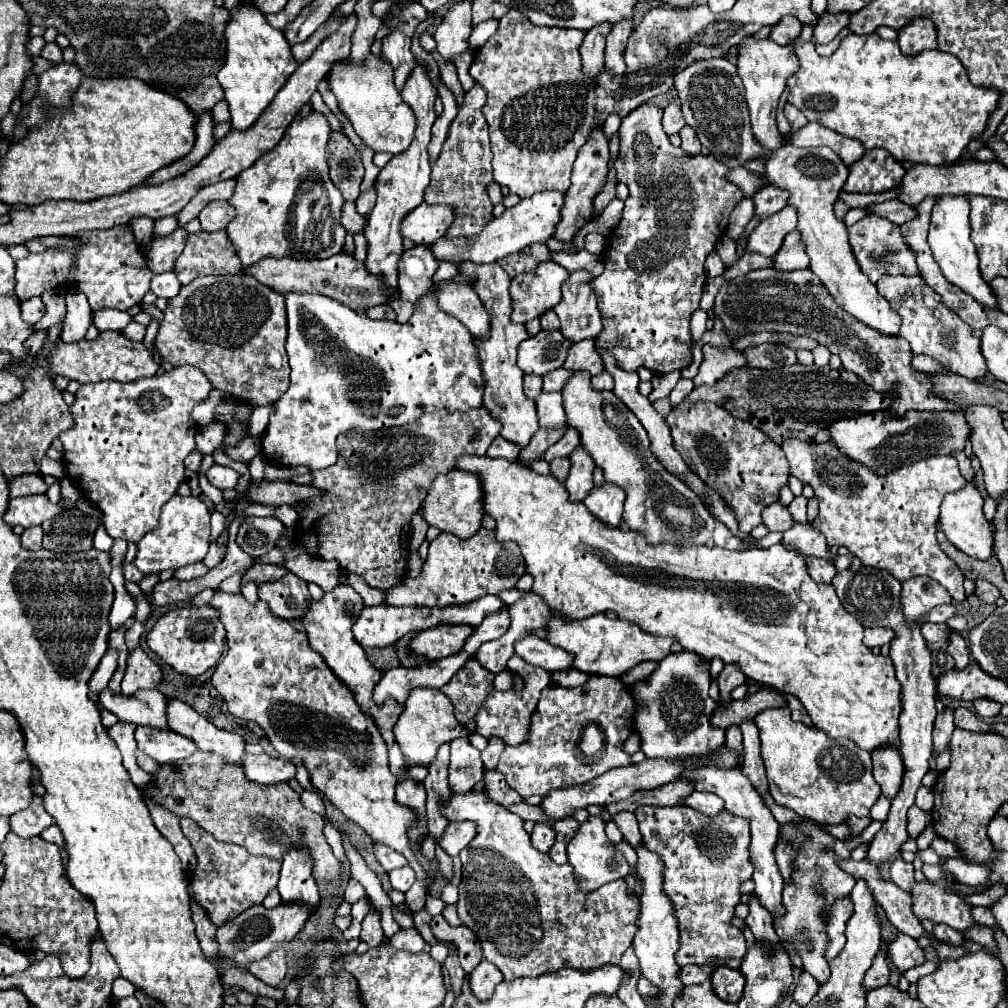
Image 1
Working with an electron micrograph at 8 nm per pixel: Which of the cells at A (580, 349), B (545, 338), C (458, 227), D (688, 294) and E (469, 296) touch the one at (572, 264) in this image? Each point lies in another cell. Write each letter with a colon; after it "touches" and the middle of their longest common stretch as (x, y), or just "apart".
A: apart
B: apart
C: apart
D: touches (604, 267)
E: apart

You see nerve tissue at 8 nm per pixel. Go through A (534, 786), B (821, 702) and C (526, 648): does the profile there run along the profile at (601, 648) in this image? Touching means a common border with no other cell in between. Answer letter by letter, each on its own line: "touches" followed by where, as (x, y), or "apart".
A: touches (604, 675)
B: touches (646, 632)
C: touches (562, 649)

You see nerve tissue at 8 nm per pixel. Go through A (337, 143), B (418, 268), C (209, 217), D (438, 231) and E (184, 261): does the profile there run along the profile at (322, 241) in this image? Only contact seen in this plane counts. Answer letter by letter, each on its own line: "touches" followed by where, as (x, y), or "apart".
A: touches (329, 169)
B: apart
C: touches (234, 213)
D: apart
E: touches (234, 248)

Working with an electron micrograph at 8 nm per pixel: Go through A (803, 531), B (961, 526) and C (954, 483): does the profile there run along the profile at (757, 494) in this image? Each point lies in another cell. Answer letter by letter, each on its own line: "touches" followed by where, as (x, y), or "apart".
A: apart
B: apart
C: touches (786, 458)

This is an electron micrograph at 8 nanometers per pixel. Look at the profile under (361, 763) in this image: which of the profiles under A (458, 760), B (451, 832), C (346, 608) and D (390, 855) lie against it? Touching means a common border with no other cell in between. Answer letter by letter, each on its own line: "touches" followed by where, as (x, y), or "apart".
A: apart
B: apart
C: touches (346, 687)
D: touches (394, 849)

